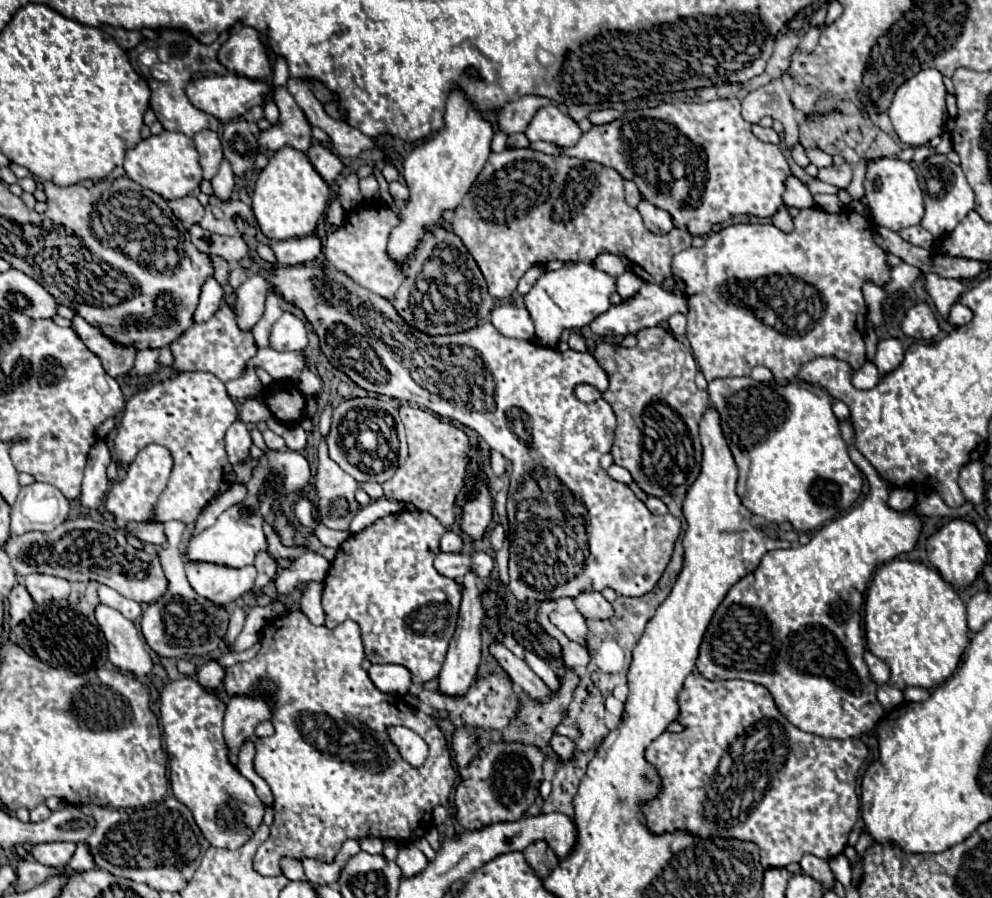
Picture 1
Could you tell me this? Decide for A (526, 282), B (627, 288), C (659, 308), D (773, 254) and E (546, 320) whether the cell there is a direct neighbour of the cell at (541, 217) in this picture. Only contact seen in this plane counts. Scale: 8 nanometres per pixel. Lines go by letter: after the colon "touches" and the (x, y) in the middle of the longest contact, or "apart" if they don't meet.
A: touches (525, 272)
B: touches (635, 274)
C: touches (652, 282)
D: touches (673, 257)
E: touches (579, 261)

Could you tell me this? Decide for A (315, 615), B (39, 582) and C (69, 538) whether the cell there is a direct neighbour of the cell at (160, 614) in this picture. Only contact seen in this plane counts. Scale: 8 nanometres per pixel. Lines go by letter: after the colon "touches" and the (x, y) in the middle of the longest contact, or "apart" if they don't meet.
A: apart
B: apart
C: touches (164, 575)

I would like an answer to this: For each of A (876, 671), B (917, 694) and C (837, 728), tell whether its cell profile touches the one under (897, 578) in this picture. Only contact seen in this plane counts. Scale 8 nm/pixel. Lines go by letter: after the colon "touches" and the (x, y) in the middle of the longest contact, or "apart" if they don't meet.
A: touches (883, 662)
B: touches (918, 687)
C: touches (864, 599)

